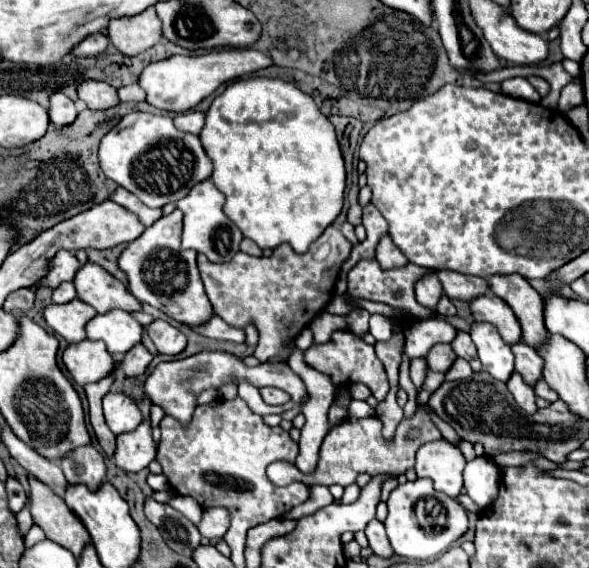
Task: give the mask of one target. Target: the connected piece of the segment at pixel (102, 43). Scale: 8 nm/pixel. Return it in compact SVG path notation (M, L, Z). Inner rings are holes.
M93 33L89 37L85 37L79 45L73 47L73 55L79 55L79 57L87 57L87 55L99 55L101 51L105 51L105 47L109 45L109 39L101 33Z

